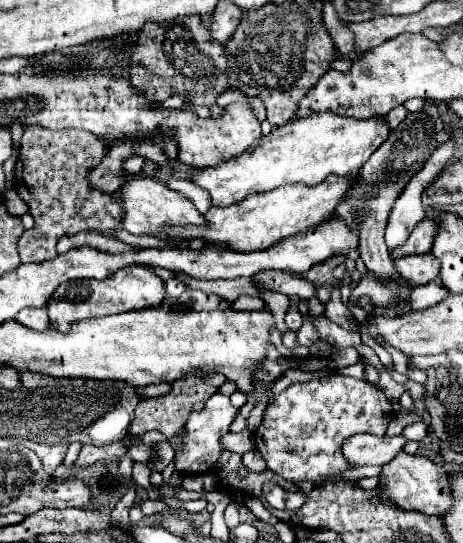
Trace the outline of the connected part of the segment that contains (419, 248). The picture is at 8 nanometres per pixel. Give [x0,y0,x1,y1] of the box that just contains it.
[389,217,439,259]

